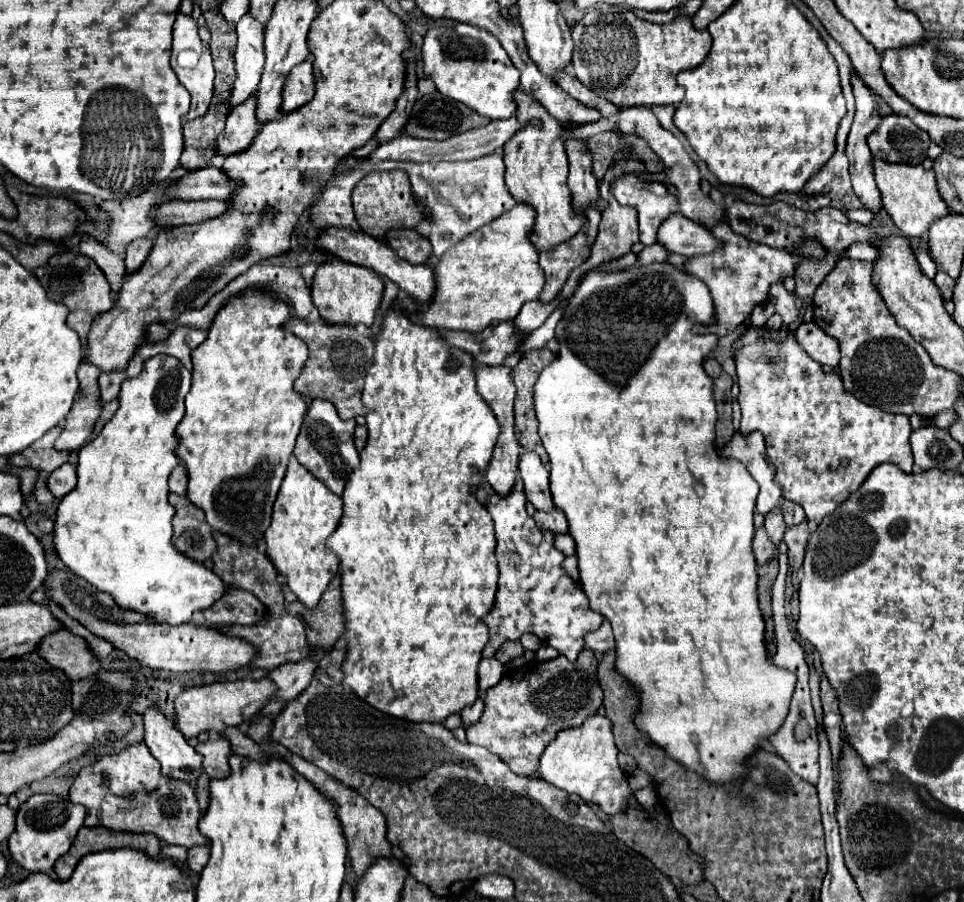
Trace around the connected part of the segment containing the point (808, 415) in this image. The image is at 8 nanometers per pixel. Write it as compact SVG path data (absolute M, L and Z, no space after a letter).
M786 325L778 331L766 327L748 327L732 345L732 357L738 371L742 409L740 431L760 431L766 439L766 455L776 467L776 481L782 485L782 495L788 501L798 503L806 511L808 523L820 523L826 515L836 511L852 491L856 491L868 473L880 463L894 463L902 471L910 473L914 459L910 451L910 423L904 415L892 415L878 407L860 403L842 385L838 373L826 373L820 363L810 359L806 351L796 343L796 333Z

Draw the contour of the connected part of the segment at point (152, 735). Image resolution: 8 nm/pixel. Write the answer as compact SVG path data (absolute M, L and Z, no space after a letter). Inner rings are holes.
M150 707L144 715L144 743L150 753L162 765L166 777L182 779L194 787L200 775L202 757L188 745L184 735L176 729L174 719L166 717L156 707Z

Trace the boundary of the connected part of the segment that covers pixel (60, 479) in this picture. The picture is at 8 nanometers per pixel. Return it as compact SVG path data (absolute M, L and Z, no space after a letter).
M64 463L56 471L52 471L52 475L48 475L48 491L56 499L62 499L74 487L76 487L76 469L70 463Z

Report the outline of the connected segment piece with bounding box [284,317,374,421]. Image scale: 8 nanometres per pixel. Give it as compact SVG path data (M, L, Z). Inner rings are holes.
M294 317L284 327L290 333L294 333L296 337L300 337L310 349L310 357L308 357L300 377L296 379L294 389L304 397L324 399L324 401L334 403L340 419L344 419L344 421L354 419L358 415L366 415L366 407L362 405L360 391L364 387L364 375L372 361L374 341L370 337L364 337L362 333L358 333L356 327L330 325L330 323L324 323L322 319L318 319L314 323L306 323L306 321Z

